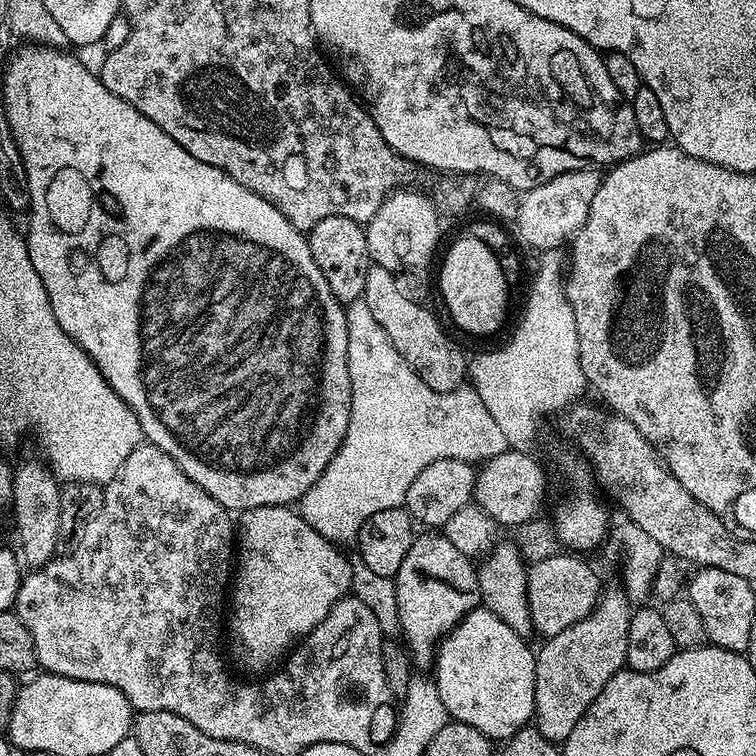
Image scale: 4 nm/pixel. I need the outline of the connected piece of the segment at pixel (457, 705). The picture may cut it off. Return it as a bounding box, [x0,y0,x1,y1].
[434,606,536,742]

